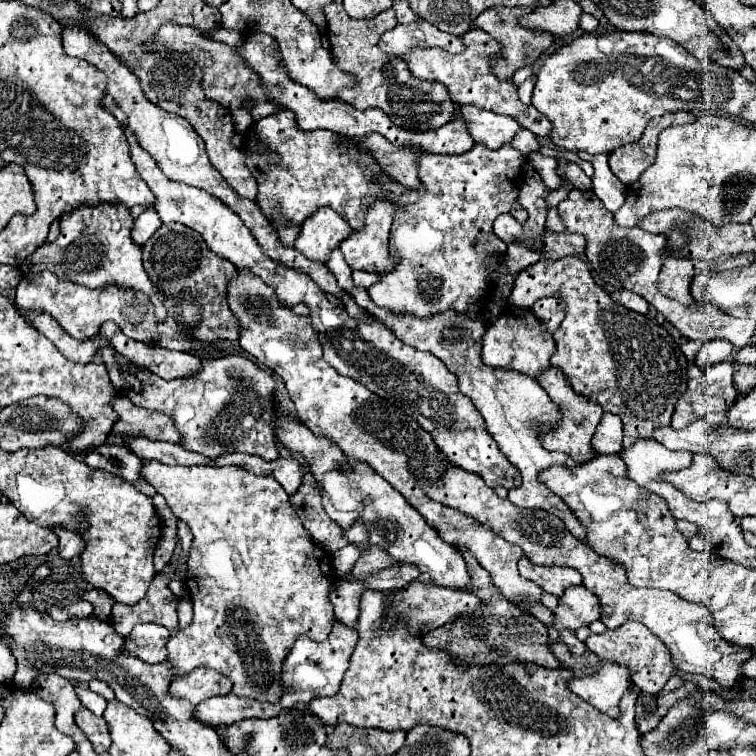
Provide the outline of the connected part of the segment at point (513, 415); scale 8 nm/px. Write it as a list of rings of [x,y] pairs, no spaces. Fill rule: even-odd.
[[[334,248],[334,252],[328,256],[326,266],[336,276],[338,286],[342,290],[350,290],[356,304],[360,308],[364,308],[366,312],[370,312],[386,328],[390,328],[396,338],[400,338],[408,346],[414,346],[416,350],[432,352],[436,358],[440,358],[446,364],[446,368],[452,374],[456,374],[460,392],[474,402],[474,406],[486,420],[488,432],[492,434],[492,438],[496,440],[500,450],[506,454],[506,458],[522,474],[522,484],[508,492],[508,500],[520,508],[540,508],[554,516],[560,516],[560,520],[566,524],[566,528],[582,544],[586,544],[588,534],[586,534],[586,528],[580,524],[580,520],[576,520],[576,514],[568,508],[568,504],[564,504],[564,500],[560,500],[560,496],[556,496],[544,482],[538,480],[538,474],[548,470],[548,466],[566,466],[566,468],[580,466],[568,454],[550,452],[542,446],[542,436],[546,432],[550,432],[552,428],[556,428],[556,424],[560,424],[562,412],[550,400],[550,396],[544,392],[544,388],[540,388],[540,384],[536,380],[532,380],[530,376],[522,376],[520,372],[508,372],[508,370],[500,370],[500,368],[488,368],[482,364],[480,348],[482,348],[482,336],[486,332],[484,320],[480,320],[480,318],[470,320],[466,314],[460,314],[460,312],[444,312],[444,314],[428,318],[428,320],[396,316],[396,314],[388,312],[386,308],[376,306],[364,288],[352,286],[352,270],[346,264],[346,260],[338,248]]]

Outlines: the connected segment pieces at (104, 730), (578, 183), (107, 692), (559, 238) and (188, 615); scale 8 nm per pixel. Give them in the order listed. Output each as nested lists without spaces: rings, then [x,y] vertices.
[[[80,708],[76,712],[74,720],[80,726],[80,730],[88,736],[88,740],[94,744],[96,754],[108,752],[108,748],[112,744],[112,738],[108,734],[108,726],[106,726],[106,720],[104,718],[94,716],[92,712],[88,712],[88,708]]]
[[[566,164],[566,166],[558,166],[558,176],[566,176],[574,188],[582,188],[582,190],[590,190],[592,188],[592,180],[580,170],[578,164]]]
[[[92,680],[92,682],[90,682],[90,690],[96,692],[96,694],[100,694],[100,696],[104,696],[108,702],[116,698],[116,696],[114,696],[114,690],[112,690],[108,684],[100,682],[100,680]]]
[[[544,232],[544,254],[548,256],[548,260],[558,260],[562,258],[564,254],[584,254],[584,246],[586,246],[586,240],[578,234],[550,234],[550,232]]]
[[[182,598],[182,600],[178,600],[177,612],[179,628],[185,628],[192,621],[193,616],[192,601],[188,600],[188,598]]]

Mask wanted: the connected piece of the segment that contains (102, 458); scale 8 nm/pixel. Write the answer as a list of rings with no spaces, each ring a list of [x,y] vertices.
[[[102,444],[94,450],[88,452],[86,460],[84,460],[90,468],[102,468],[108,472],[116,472],[118,476],[122,476],[124,480],[132,482],[140,492],[144,492],[146,496],[154,496],[156,490],[152,488],[152,484],[148,484],[144,480],[144,476],[140,476],[140,468],[142,468],[142,458],[138,458],[134,452],[130,452],[128,448],[122,446],[108,446]]]

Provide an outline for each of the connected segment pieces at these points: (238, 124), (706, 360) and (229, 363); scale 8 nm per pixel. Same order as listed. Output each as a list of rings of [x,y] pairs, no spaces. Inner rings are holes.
[[[244,108],[244,110],[236,110],[236,112],[232,112],[232,120],[234,120],[234,128],[236,128],[236,132],[246,132],[250,126],[252,126],[252,116],[250,116],[250,112]]]
[[[710,340],[705,342],[695,357],[695,365],[704,372],[710,366],[728,360],[732,356],[732,344],[726,340]]]
[[[218,356],[218,358],[202,358],[202,368],[186,378],[176,378],[176,380],[162,380],[160,376],[142,370],[138,366],[132,364],[130,368],[142,386],[140,394],[128,392],[128,398],[142,408],[150,408],[150,410],[158,410],[168,414],[176,428],[180,430],[180,434],[184,436],[182,446],[186,450],[194,450],[200,452],[208,458],[216,458],[218,454],[224,452],[246,452],[246,454],[256,454],[262,456],[264,460],[276,460],[278,458],[278,440],[274,434],[274,394],[276,394],[276,380],[272,378],[272,374],[264,372],[258,364],[254,364],[250,358],[244,356]]]

